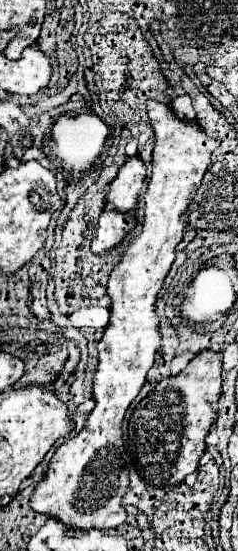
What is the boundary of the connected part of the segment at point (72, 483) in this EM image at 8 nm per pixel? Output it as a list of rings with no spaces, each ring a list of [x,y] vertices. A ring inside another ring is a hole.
[[[148,101],[148,117],[150,125],[156,137],[154,151],[152,151],[152,175],[146,189],[146,219],[142,225],[142,233],[130,241],[128,251],[122,255],[122,261],[114,267],[110,281],[108,281],[108,295],[112,299],[110,307],[110,323],[104,331],[104,337],[98,343],[98,369],[94,375],[94,401],[96,407],[92,409],[86,427],[72,439],[68,439],[64,445],[60,445],[48,465],[46,477],[36,485],[30,497],[30,507],[36,513],[50,515],[64,523],[66,527],[74,527],[80,531],[88,529],[110,529],[118,527],[126,521],[128,513],[122,505],[122,497],[128,491],[128,469],[124,463],[124,441],[122,441],[122,419],[134,397],[140,393],[148,369],[154,365],[156,351],[160,349],[160,331],[158,331],[158,315],[156,315],[156,297],[162,289],[162,283],[174,263],[174,247],[184,237],[186,227],[186,213],[188,205],[192,201],[192,195],[196,193],[206,167],[210,163],[210,153],[220,145],[220,137],[208,137],[206,131],[200,125],[192,125],[186,119],[180,119],[170,105]]]

